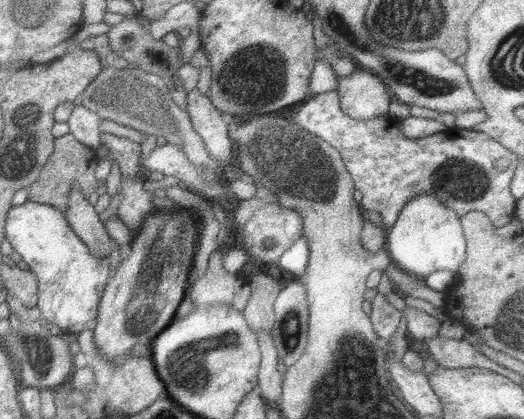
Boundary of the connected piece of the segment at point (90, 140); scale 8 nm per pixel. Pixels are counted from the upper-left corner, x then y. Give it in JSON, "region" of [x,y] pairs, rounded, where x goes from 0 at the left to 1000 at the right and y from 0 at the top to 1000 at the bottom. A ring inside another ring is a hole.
{"region":[[[141,253],[137,277],[130,282],[126,296],[134,301],[134,320],[153,344],[164,344],[176,358],[183,358],[183,348],[191,339],[191,325],[195,325],[195,315],[187,310],[191,291],[195,291],[195,282],[183,267],[176,267],[176,263],[160,258],[160,253]]]}

